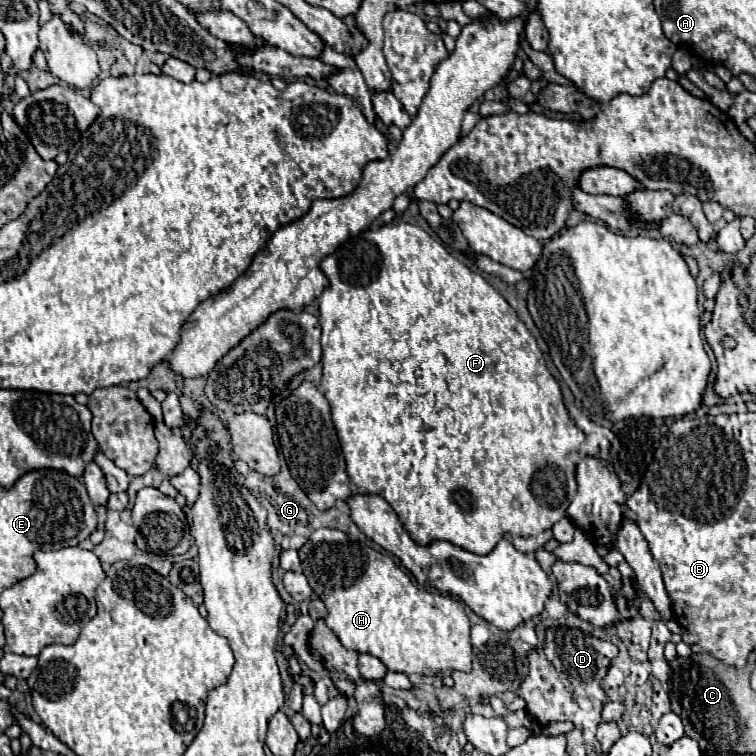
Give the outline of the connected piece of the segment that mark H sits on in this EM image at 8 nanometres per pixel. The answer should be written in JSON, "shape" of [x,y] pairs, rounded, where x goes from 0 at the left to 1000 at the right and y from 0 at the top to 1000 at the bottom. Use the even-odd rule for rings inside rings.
{"shape":[[[422,698],[396,728],[398,751],[406,762],[414,783],[433,802],[435,812],[430,825],[446,839],[459,860],[485,862],[499,868],[515,886],[533,892],[573,894],[586,886],[623,886],[623,849],[620,849],[620,817],[615,802],[594,786],[567,783],[554,778],[522,743],[488,722],[475,722],[446,698]]]}

